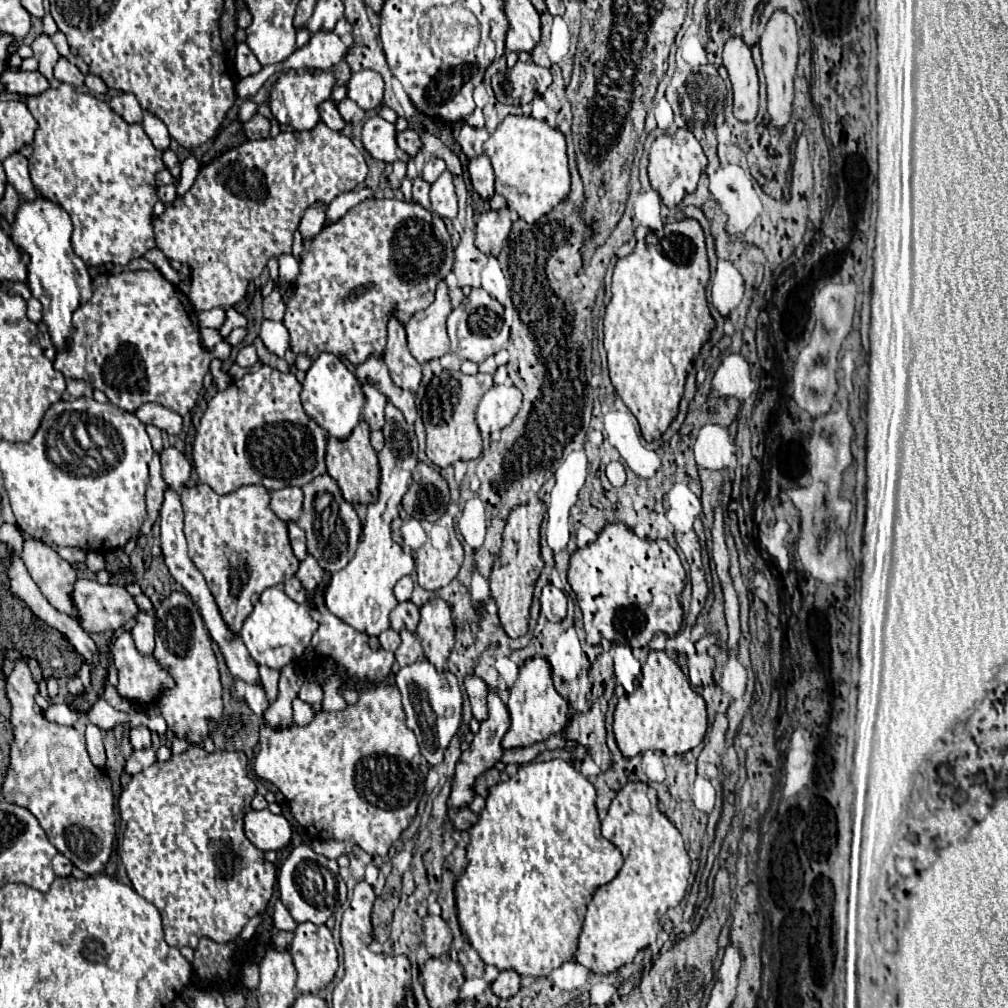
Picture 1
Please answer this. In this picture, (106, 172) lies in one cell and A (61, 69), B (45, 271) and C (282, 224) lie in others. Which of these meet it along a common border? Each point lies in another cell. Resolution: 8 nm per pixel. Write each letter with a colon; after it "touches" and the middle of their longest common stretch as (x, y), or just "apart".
A: touches (69, 83)
B: touches (72, 227)
C: touches (153, 231)

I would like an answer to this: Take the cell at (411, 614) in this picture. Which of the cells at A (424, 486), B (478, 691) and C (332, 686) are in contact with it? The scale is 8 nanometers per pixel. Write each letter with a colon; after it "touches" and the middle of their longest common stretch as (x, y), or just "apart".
A: apart
B: apart
C: apart

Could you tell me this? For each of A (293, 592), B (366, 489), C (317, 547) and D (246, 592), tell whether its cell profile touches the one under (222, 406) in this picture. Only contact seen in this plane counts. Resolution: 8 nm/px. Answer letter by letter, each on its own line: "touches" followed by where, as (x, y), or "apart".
A: apart
B: touches (324, 455)
C: touches (312, 478)
D: touches (235, 489)

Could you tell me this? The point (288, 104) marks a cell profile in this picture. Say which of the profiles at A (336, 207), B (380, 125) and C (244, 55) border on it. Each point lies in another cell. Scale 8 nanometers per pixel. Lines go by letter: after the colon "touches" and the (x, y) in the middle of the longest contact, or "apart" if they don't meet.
A: apart
B: apart
C: apart

